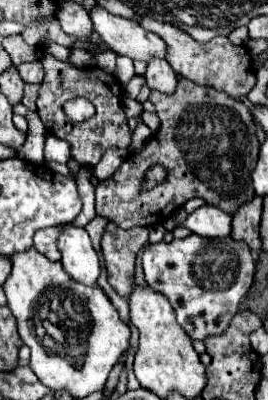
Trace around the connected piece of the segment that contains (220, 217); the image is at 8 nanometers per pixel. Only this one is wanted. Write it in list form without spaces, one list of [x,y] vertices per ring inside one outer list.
[[[203,205],[191,215],[187,215],[185,221],[178,223],[175,218],[169,218],[163,222],[163,226],[168,231],[173,231],[177,227],[186,227],[201,237],[229,237],[231,233],[231,215],[223,213],[219,207],[213,205]]]

